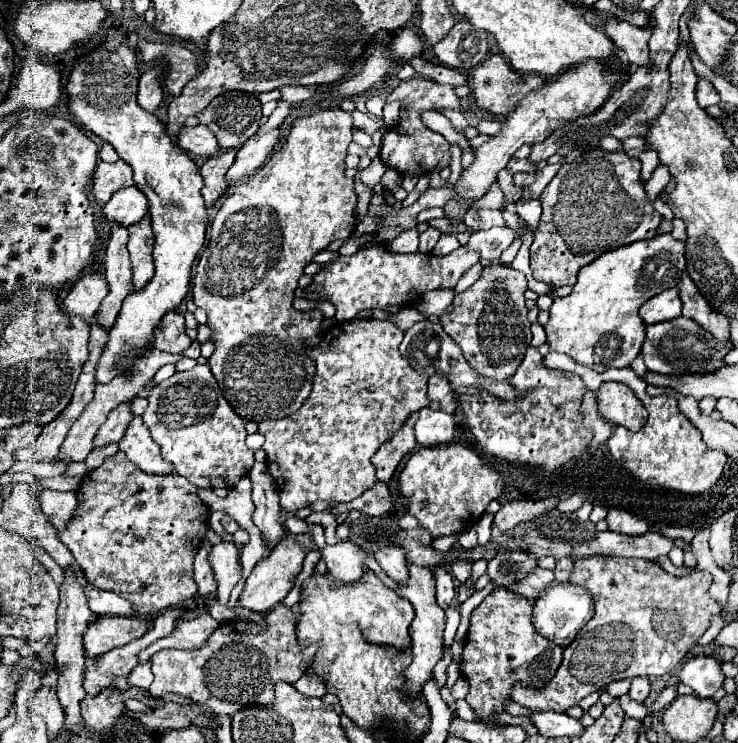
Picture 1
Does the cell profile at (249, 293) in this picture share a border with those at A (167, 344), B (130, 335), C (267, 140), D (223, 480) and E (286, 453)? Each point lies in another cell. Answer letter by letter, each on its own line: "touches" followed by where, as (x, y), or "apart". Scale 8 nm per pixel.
A: apart
B: touches (190, 278)
C: touches (254, 173)
D: touches (222, 394)
E: touches (311, 384)

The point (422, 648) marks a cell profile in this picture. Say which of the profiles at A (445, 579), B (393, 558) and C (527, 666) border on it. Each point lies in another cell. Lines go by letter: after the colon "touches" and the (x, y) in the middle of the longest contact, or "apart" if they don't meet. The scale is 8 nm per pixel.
A: touches (434, 593)
B: touches (408, 575)
C: apart

